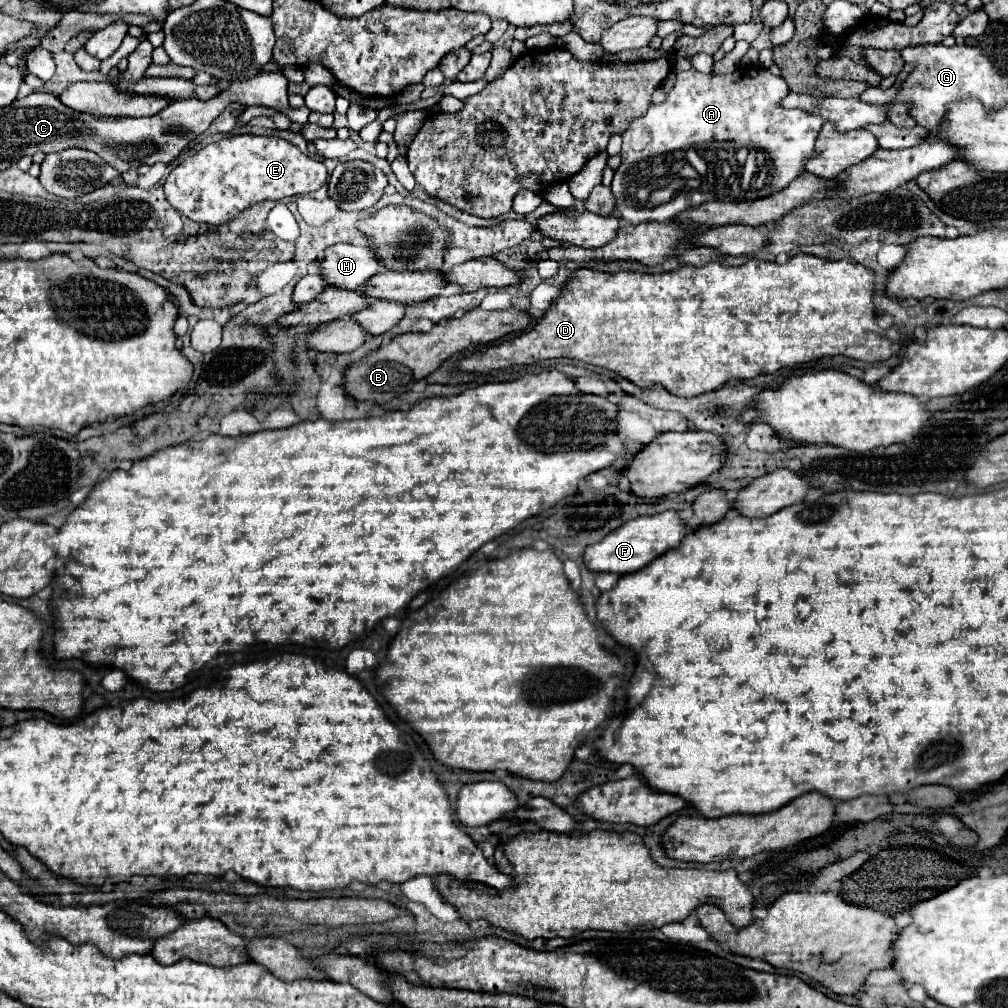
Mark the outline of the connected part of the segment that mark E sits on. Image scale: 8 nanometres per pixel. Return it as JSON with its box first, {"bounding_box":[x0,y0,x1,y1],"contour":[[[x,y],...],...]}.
{"bounding_box":[163,134,327,224],"contour":[[[241,134],[231,138],[221,138],[219,142],[207,144],[203,150],[181,162],[173,172],[167,176],[167,182],[163,186],[165,196],[169,204],[185,214],[187,218],[195,222],[207,222],[207,224],[225,224],[233,220],[239,212],[245,208],[265,202],[265,200],[281,200],[297,194],[307,194],[319,190],[327,180],[327,168],[323,162],[309,158],[303,154],[295,144],[277,138],[277,136],[253,136],[253,134]]]}

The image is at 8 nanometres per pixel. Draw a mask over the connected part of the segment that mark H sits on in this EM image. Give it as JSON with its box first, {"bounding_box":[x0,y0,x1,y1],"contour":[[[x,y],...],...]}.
{"bounding_box":[321,244,383,290],"contour":[[[335,244],[325,250],[325,258],[321,260],[321,276],[329,286],[343,288],[343,290],[355,290],[363,286],[365,280],[369,280],[373,274],[383,270],[383,264],[373,258],[373,252],[369,246],[351,246],[351,244]]]}

